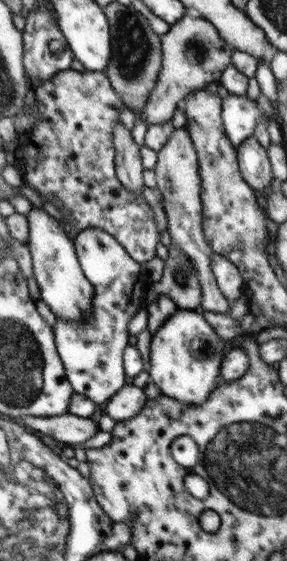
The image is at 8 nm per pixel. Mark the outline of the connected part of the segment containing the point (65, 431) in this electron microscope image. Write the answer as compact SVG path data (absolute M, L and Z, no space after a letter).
M65 414L53 417L21 417L25 427L44 435L51 435L57 441L69 443L69 446L81 446L100 431L98 423L90 418L76 417Z

